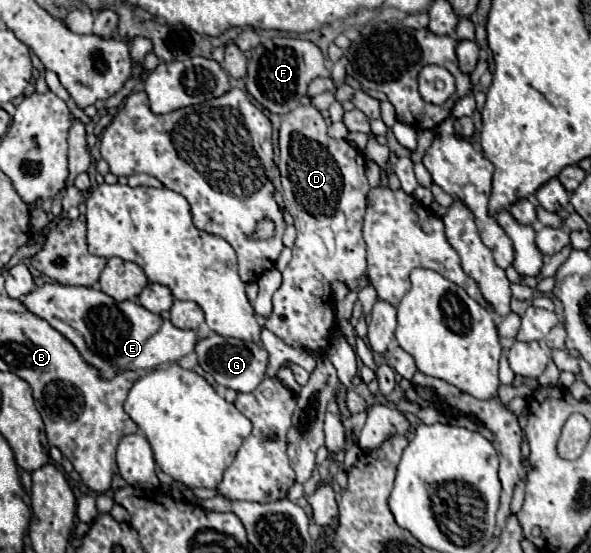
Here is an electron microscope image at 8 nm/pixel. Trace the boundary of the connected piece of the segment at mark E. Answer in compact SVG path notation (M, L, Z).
M46 282L38 288L34 288L32 292L24 294L22 296L22 304L34 312L36 316L44 318L50 326L54 326L62 336L66 336L76 348L78 352L82 354L82 358L100 368L102 376L110 378L118 372L124 372L124 370L152 370L152 368L162 368L162 366L168 366L172 362L177 362L184 369L194 370L196 364L190 367L190 354L196 354L194 352L194 344L198 340L196 332L192 330L180 330L176 326L170 324L170 320L164 320L162 316L154 314L154 312L148 312L144 306L136 304L136 302L116 302L112 300L108 294L96 290L96 288L86 288L86 286L64 286L64 284L58 284L58 282Z

